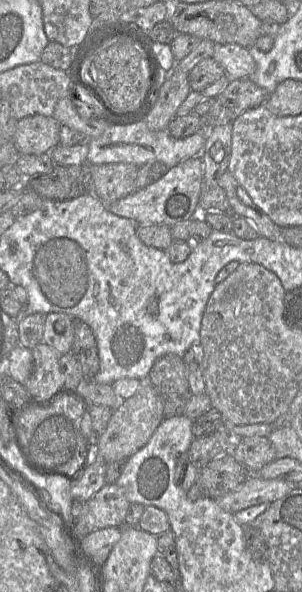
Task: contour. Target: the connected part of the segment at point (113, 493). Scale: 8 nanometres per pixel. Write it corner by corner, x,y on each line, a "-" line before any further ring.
116,483
105,484
88,501
88,523
91,530
122,527
130,503

